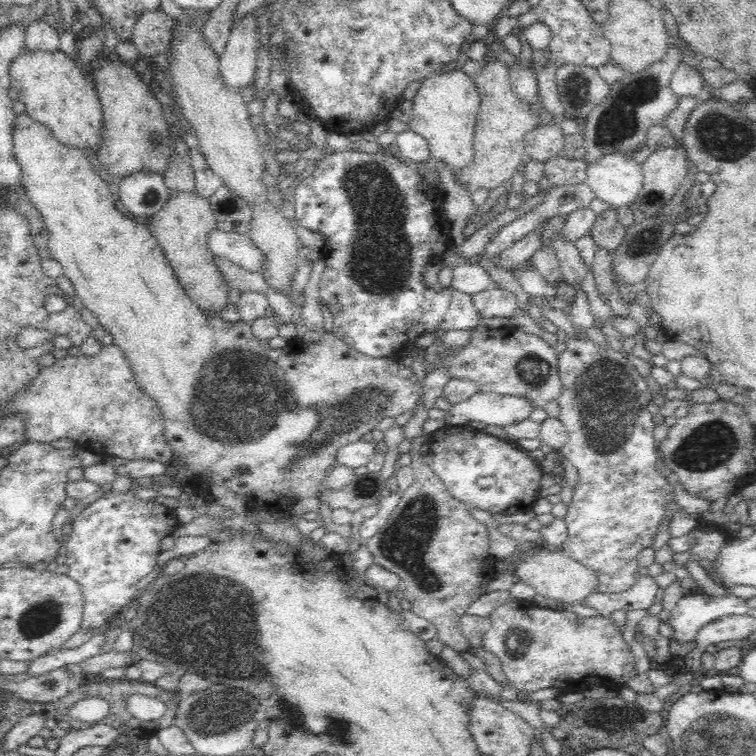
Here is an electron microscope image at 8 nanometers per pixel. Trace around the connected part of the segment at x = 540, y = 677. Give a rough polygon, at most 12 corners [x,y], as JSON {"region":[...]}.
{"region":[[518,600],[481,647],[518,692],[626,686],[610,618]]}

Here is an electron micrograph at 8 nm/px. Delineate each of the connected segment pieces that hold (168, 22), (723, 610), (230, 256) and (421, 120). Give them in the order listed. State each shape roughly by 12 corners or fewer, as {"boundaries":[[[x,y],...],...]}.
{"boundaries":[[[157,9],[143,13],[131,41],[139,56],[171,47],[178,21]],[[689,594],[667,622],[678,644],[722,616],[750,612],[738,596]],[[208,234],[209,250],[252,276],[266,257],[249,236]],[[474,78],[420,81],[409,128],[452,174],[470,164],[481,106]]]}

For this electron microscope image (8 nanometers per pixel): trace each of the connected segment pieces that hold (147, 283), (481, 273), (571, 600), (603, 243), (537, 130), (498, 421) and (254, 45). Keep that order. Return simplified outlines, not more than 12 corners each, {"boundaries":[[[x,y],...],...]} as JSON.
{"boundaries":[[[14,120],[50,258],[172,463],[287,516],[412,366],[209,316],[82,149]],[[477,263],[452,268],[451,286],[468,295],[493,287]],[[525,541],[514,574],[542,597],[584,605],[594,571],[562,550]],[[616,209],[596,215],[589,234],[612,255],[626,229]],[[536,125],[525,136],[525,158],[544,162],[561,154],[560,126]],[[476,392],[441,424],[512,426],[529,419],[523,396]],[[258,17],[233,27],[219,56],[226,85],[253,82],[260,46]]]}

